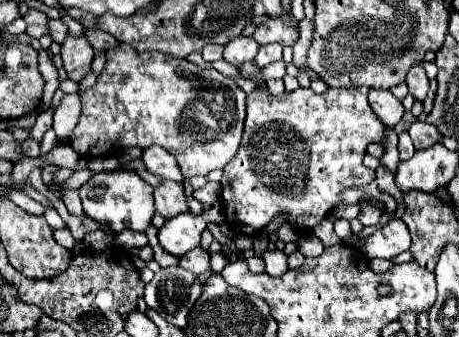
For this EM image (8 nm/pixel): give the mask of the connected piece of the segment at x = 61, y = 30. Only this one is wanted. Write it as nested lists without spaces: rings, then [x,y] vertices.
[[[48,20],[48,36],[54,42],[62,44],[64,38],[66,38],[66,34],[68,34],[68,28],[62,24],[62,20]]]

